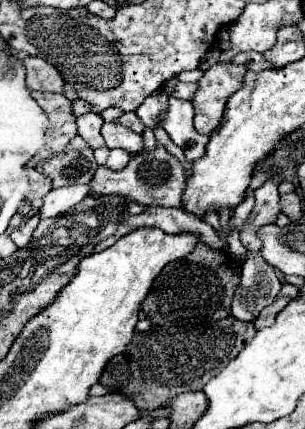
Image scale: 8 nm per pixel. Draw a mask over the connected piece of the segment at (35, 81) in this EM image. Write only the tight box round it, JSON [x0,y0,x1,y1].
[22,57,64,93]

